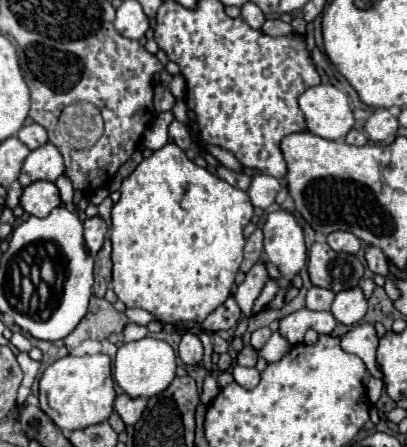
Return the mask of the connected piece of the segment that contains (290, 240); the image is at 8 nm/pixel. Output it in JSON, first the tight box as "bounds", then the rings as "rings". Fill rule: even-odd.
{"bounds":[261,210,307,280],"rings":[[[285,210],[271,212],[261,230],[265,236],[267,260],[281,270],[283,278],[291,280],[307,260],[303,230],[297,226],[293,214]]]}

